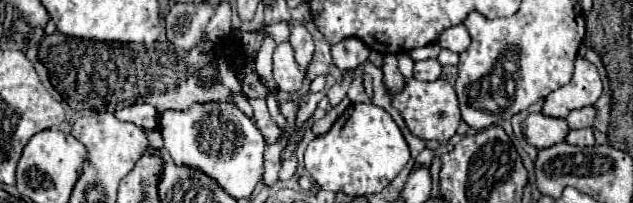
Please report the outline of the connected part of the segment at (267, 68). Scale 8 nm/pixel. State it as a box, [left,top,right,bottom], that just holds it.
[255,37,287,131]

